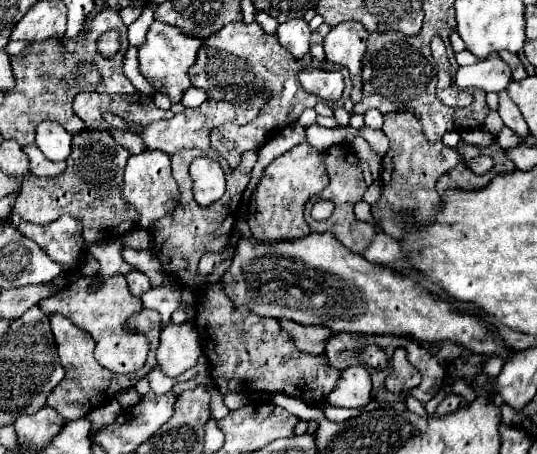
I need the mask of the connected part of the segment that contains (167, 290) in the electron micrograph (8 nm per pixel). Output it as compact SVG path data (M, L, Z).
M164 281L160 287L140 295L142 307L156 309L160 313L161 330L168 324L170 315L180 307L180 293L182 293L182 287L176 287L176 283L172 281Z

